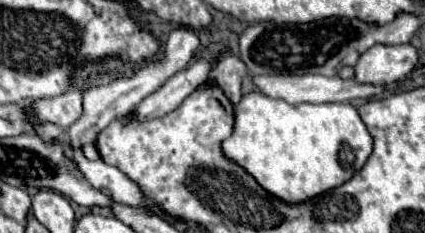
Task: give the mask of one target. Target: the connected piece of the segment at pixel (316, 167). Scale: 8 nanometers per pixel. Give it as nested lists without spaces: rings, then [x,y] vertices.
[[[251,91],[235,107],[235,127],[231,137],[221,143],[221,149],[267,193],[283,203],[297,205],[343,185],[361,171],[373,151],[373,137],[353,105],[291,105]]]

